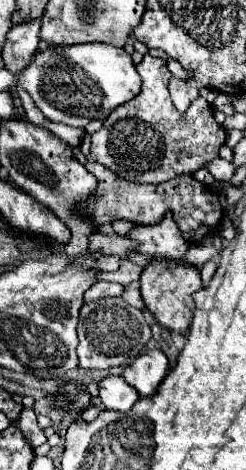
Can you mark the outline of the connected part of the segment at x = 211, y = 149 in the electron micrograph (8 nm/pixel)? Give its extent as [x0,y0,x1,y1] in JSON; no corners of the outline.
[81,56,225,184]

